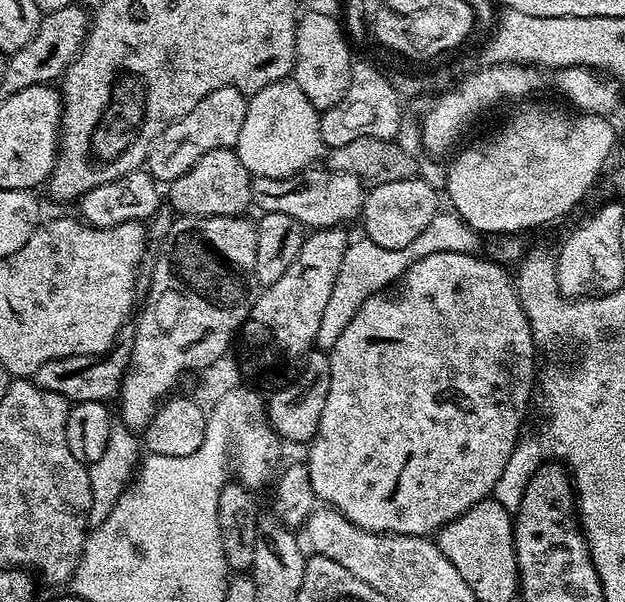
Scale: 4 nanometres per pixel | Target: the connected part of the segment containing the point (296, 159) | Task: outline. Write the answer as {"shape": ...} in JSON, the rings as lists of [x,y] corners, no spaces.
{"shape":[[[285,79],[262,87],[248,97],[246,119],[234,147],[242,167],[253,177],[292,177],[303,169],[313,168],[325,156],[326,146],[320,130],[321,110],[306,99],[294,79]]]}

